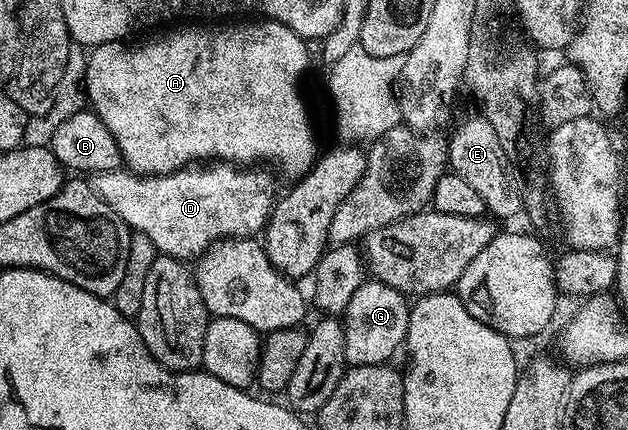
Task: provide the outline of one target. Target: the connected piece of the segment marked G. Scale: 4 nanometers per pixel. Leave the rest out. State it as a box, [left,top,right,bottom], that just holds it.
[342,278,410,365]

